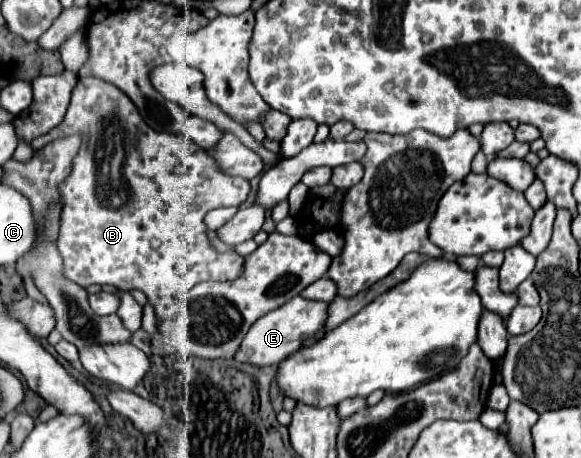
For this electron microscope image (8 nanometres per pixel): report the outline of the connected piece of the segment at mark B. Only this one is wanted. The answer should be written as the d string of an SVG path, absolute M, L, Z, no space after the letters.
M80 78L76 88L72 90L72 100L70 100L70 106L68 106L68 112L64 116L64 120L52 128L48 134L44 136L38 136L34 142L32 142L32 148L44 148L46 144L58 140L58 138L66 138L66 136L72 136L72 134L78 134L82 144L80 144L80 150L78 154L74 156L72 160L72 170L68 174L68 178L58 186L60 188L60 200L62 200L62 212L60 212L60 238L58 238L58 250L60 250L60 256L64 260L64 266L62 266L62 274L82 286L82 288L88 288L90 284L112 284L116 286L118 290L142 290L146 296L148 296L148 302L154 306L154 312L156 312L156 318L164 320L164 318L176 318L175 311L178 312L177 315L180 315L182 318L182 324L186 324L186 332L184 332L184 338L188 334L188 328L192 324L192 318L190 318L190 310L188 309L179 309L179 301L186 296L186 292L202 282L202 280L232 280L240 274L242 270L242 262L244 258L236 252L216 252L210 248L208 244L208 238L206 238L206 226L204 226L204 214L212 208L220 208L220 206L240 206L246 198L248 198L248 192L250 192L250 184L248 180L244 178L234 178L234 176L226 176L222 172L218 172L214 160L202 152L202 148L198 148L192 140L188 140L186 136L182 134L174 134L174 132L156 132L152 130L144 120L142 116L138 114L136 106L132 104L132 100L122 92L118 90L116 86L100 80L100 78Z

